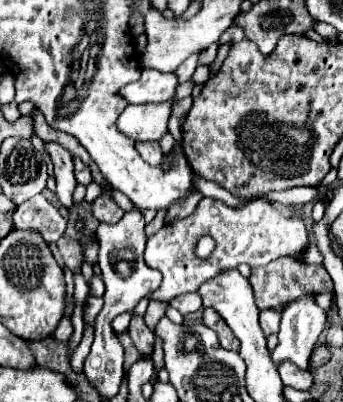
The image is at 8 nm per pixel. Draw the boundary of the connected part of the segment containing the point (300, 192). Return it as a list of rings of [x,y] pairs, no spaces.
[[[296,187],[296,189],[282,191],[282,193],[260,195],[258,198],[278,201],[278,203],[284,203],[284,205],[298,205],[298,203],[308,203],[308,201],[312,201],[312,199],[320,199],[327,204],[326,197],[320,197],[316,187],[312,187],[312,189],[310,189],[310,187]]]

